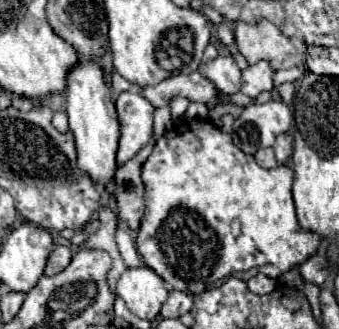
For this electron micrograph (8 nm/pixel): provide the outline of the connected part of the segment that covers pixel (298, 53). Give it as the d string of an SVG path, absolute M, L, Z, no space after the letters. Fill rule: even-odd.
M266 19L258 21L256 25L238 21L234 29L234 39L238 51L246 57L250 65L264 59L274 71L278 71L298 67L304 61L306 43L282 35L282 31Z

